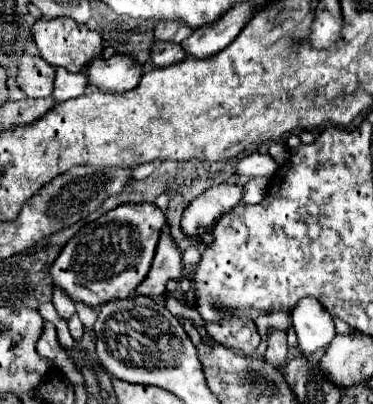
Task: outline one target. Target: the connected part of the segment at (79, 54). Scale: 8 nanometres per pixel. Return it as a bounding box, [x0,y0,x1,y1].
[32,19,102,73]

